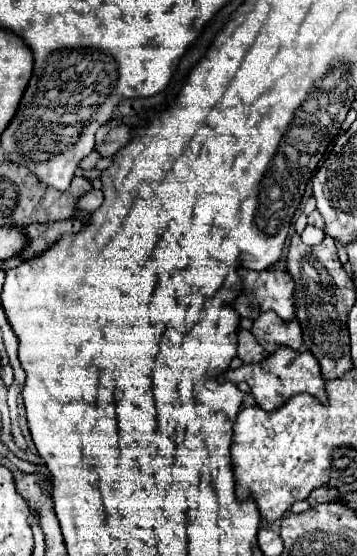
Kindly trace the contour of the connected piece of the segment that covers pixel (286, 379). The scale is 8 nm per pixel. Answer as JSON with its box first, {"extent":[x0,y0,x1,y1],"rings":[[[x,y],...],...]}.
{"extent":[227,348,327,410],"rings":[[[277,348],[273,354],[269,354],[263,362],[255,362],[255,364],[243,364],[237,370],[229,370],[227,378],[233,382],[247,382],[251,388],[253,398],[257,400],[257,404],[263,410],[275,410],[281,404],[285,404],[291,396],[301,394],[301,392],[309,392],[313,396],[317,396],[321,402],[327,402],[327,392],[325,392],[325,382],[321,376],[321,368],[315,360],[315,356],[311,356],[311,352],[295,352],[293,348]]]}

